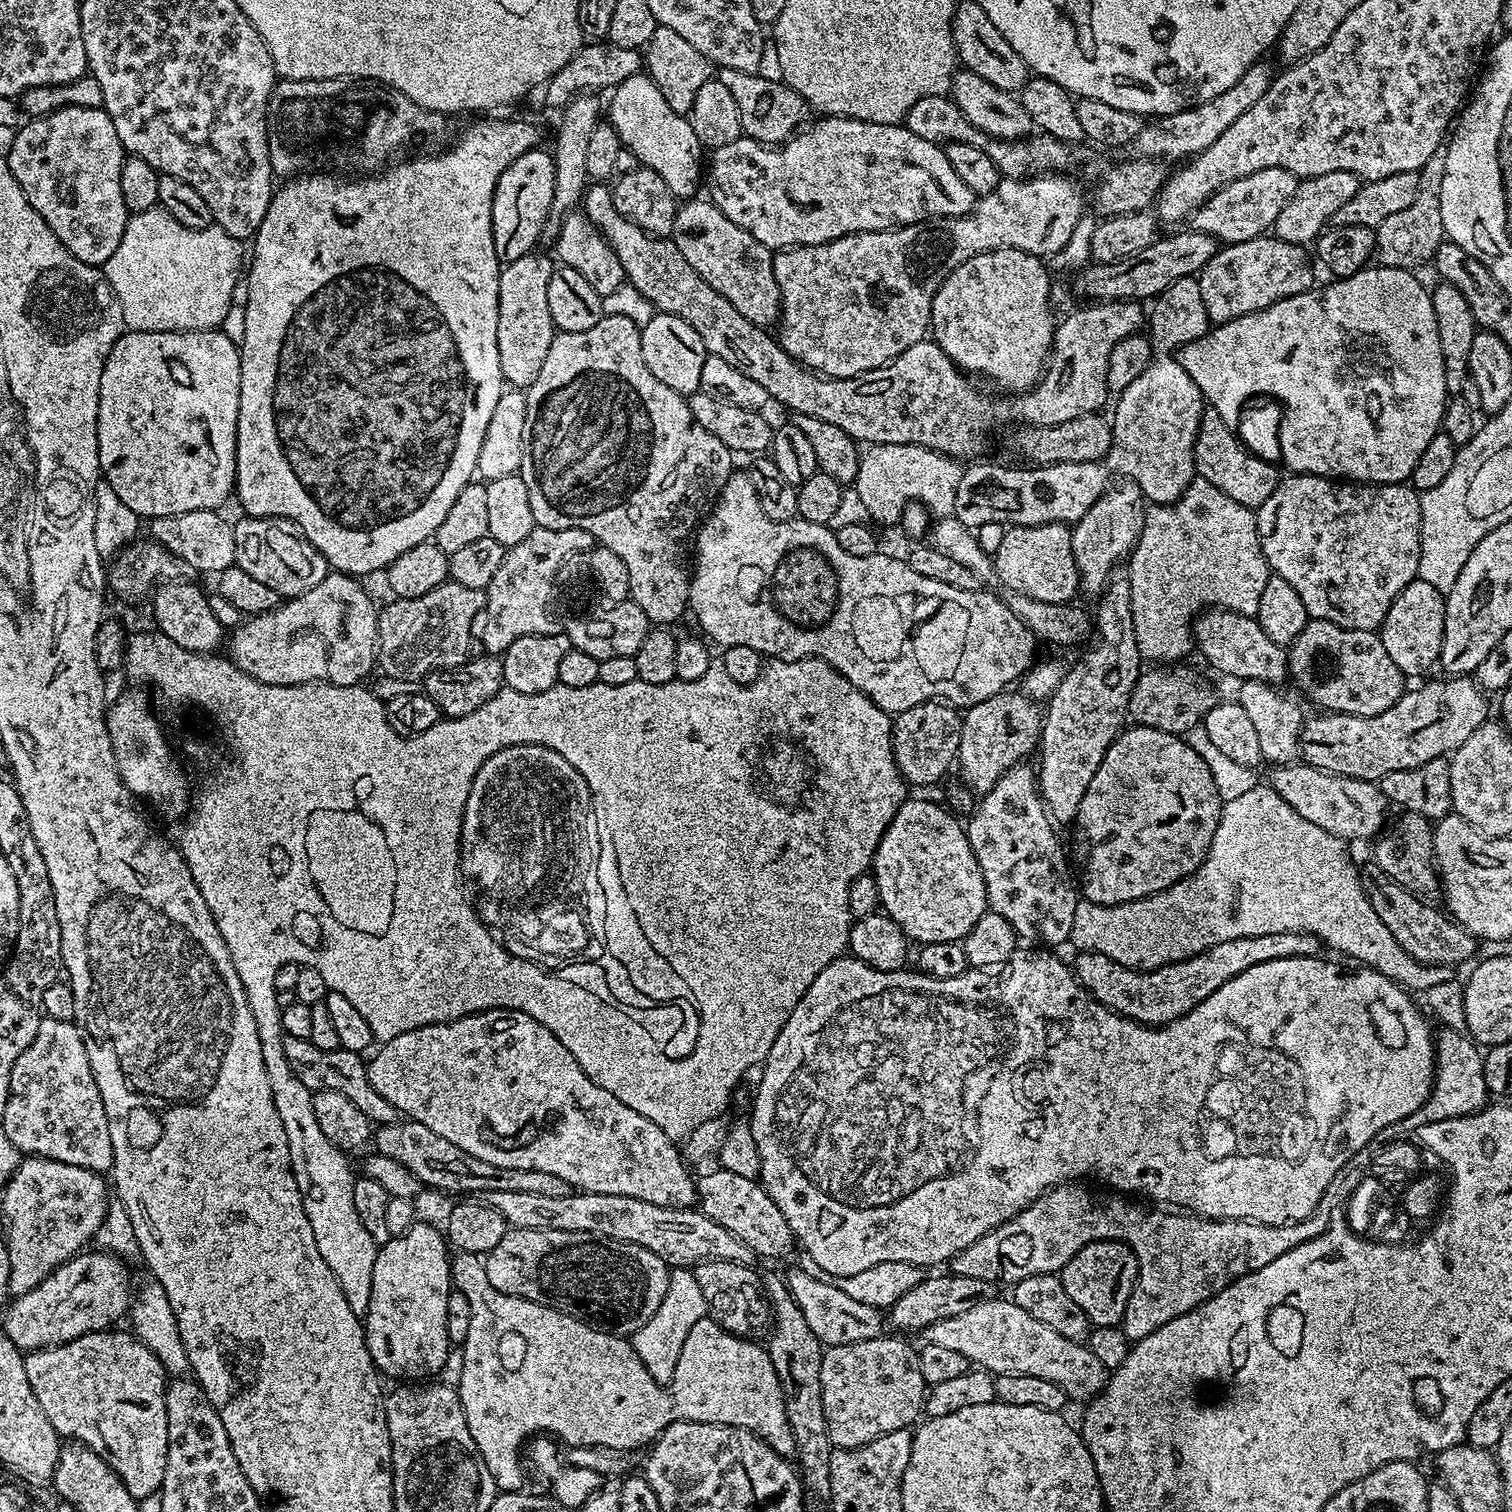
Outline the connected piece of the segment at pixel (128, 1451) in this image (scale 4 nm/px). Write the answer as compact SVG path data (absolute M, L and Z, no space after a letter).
M131 1331L87 1332L53 1348L39 1348L24 1357L26 1378L30 1378L30 1390L38 1398L38 1406L50 1418L50 1426L62 1438L84 1444L98 1458L102 1458L122 1478L126 1490L137 1501L155 1496L160 1491L166 1474L168 1453L168 1427L166 1426L166 1390L169 1377L162 1362L150 1354L150 1350Z

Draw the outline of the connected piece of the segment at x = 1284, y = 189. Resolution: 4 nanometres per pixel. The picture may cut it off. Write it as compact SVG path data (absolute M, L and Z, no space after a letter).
M1267 168L1246 178L1238 178L1222 190L1218 190L1202 206L1198 206L1190 217L1191 231L1210 234L1221 245L1246 242L1255 236L1263 236L1273 227L1286 202L1294 195L1298 177L1290 170Z

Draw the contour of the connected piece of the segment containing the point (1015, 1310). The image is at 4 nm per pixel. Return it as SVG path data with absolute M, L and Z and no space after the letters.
M998 1296L979 1303L965 1313L939 1319L920 1330L921 1341L957 1351L969 1363L992 1375L1027 1374L1042 1381L1053 1382L1067 1399L1087 1402L1104 1391L1109 1373L1088 1346L1081 1341L1064 1338L1056 1330L1031 1318L1010 1298Z

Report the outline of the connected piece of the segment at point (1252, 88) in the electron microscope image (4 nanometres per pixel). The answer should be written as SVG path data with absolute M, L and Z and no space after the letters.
M1264 63L1252 64L1250 70L1246 70L1246 74L1242 74L1242 78L1238 78L1238 82L1230 86L1230 90L1222 90L1218 98L1210 98L1210 102L1202 102L1198 106L1187 108L1184 112L1175 112L1145 123L1142 134L1138 134L1134 145L1135 155L1161 162L1169 162L1168 160L1184 162L1206 150L1210 142L1222 138L1226 129L1236 119L1242 118L1242 114L1246 114L1246 110L1250 110L1250 106L1254 106L1254 102L1258 102L1258 98L1262 98L1262 94L1266 94L1266 90L1272 85L1274 71L1272 72L1270 65Z

